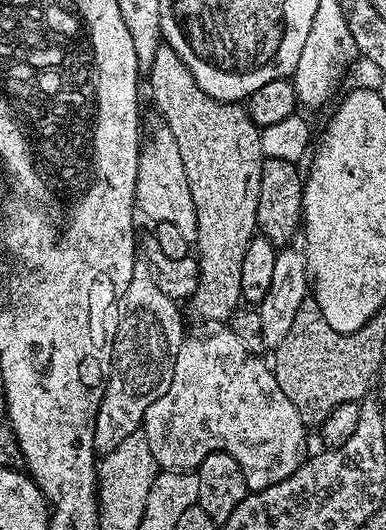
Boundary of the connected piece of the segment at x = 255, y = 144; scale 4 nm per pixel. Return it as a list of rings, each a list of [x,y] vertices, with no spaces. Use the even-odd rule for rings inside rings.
[[[160,44],[157,55],[153,58],[153,66],[149,70],[149,76],[151,76],[151,96],[155,99],[155,108],[163,115],[162,123],[171,131],[173,139],[177,141],[177,150],[181,153],[181,162],[185,166],[185,178],[189,182],[189,190],[193,194],[193,206],[197,210],[197,238],[193,241],[193,244],[197,249],[199,262],[199,285],[192,294],[190,303],[192,305],[203,304],[203,312],[209,319],[219,320],[215,322],[223,322],[230,317],[236,308],[240,307],[241,262],[245,258],[245,249],[249,247],[249,242],[257,235],[257,198],[261,194],[261,166],[265,159],[261,150],[261,138],[259,137],[261,129],[252,122],[250,114],[247,113],[247,109],[242,103],[218,100],[209,94],[205,94],[205,90],[201,90],[201,86],[197,86],[193,74],[189,74],[189,66],[185,66],[185,62],[181,62],[181,58],[177,58],[177,50],[173,50],[167,44]]]

